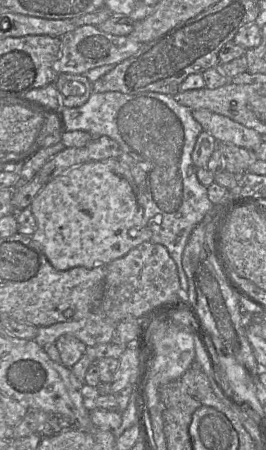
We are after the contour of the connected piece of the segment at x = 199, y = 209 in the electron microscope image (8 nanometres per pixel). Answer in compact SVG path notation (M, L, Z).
M92 92L87 102L80 107L61 107L64 131L86 131L93 138L107 136L116 141L121 148L119 160L130 170L138 188L138 203L143 208L144 225L152 231L151 243L162 244L177 266L180 287L188 291L189 284L182 265L182 255L188 239L203 218L213 210L215 205L209 200L207 187L197 177L198 168L192 160L196 140L203 128L192 116L192 110L180 105L174 97L156 93L142 92L124 94L121 92Z

